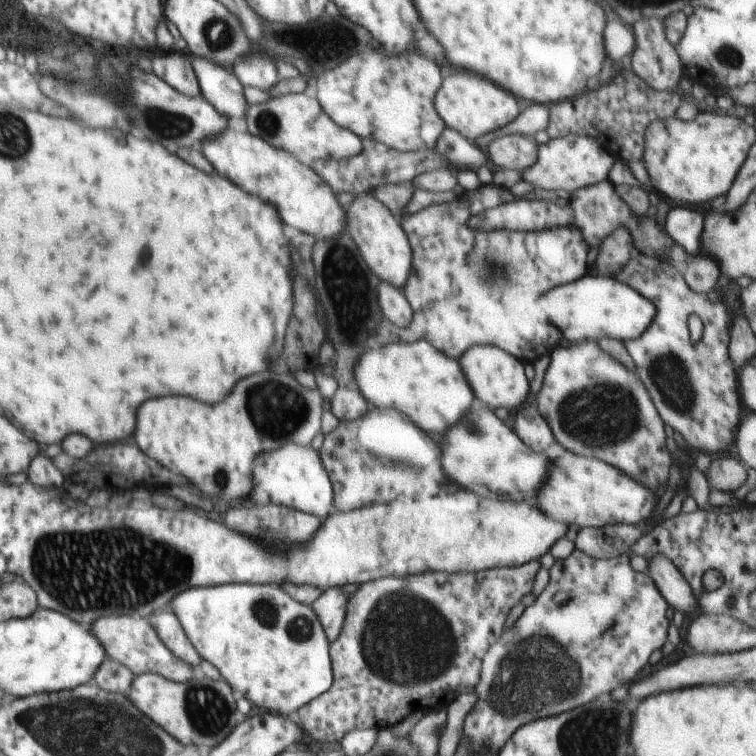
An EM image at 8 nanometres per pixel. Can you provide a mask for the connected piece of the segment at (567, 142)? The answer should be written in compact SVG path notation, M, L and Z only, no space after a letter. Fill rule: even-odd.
M569 134L539 145L538 159L524 170L521 180L528 182L534 189L570 192L570 190L578 190L582 186L590 186L590 184L606 180L615 161L613 155L602 146L598 146L593 138Z

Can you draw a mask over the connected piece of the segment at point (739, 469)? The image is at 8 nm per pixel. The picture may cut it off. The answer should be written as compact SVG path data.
M714 458L704 476L710 490L732 493L745 483L747 468L745 463L734 458Z

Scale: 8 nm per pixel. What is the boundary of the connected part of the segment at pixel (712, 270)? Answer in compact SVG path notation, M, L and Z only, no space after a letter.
M706 256L688 258L684 280L692 292L708 294L718 280L718 266L712 258L706 258Z

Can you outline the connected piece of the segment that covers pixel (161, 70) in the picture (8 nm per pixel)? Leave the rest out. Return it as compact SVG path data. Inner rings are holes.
M160 54L152 60L152 68L149 68L158 78L167 82L172 88L187 97L200 97L201 88L199 82L188 60L178 54Z

